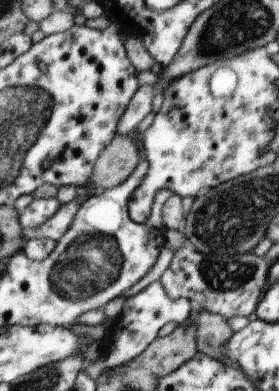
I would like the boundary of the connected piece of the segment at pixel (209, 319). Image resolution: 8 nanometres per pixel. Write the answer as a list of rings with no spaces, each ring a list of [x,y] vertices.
[[[203,308],[198,312],[192,312],[190,316],[191,322],[197,324],[196,344],[198,352],[210,356],[213,360],[219,360],[227,368],[237,368],[243,372],[243,368],[239,368],[239,364],[225,356],[225,346],[234,333],[228,320],[219,313],[210,313]]]

